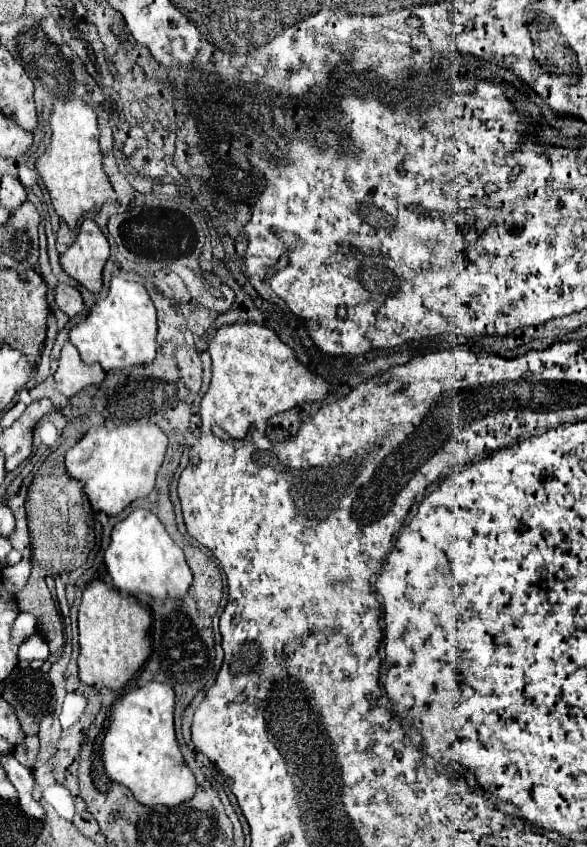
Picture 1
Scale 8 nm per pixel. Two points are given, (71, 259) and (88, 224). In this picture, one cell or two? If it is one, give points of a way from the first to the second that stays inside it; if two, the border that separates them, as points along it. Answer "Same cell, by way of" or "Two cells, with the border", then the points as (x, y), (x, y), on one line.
Same cell, by way of (79, 258), (96, 235)

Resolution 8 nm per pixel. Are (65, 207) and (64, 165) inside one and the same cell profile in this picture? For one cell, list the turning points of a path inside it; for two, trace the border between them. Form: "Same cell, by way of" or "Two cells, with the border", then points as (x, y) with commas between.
Same cell, by way of (61, 186)

